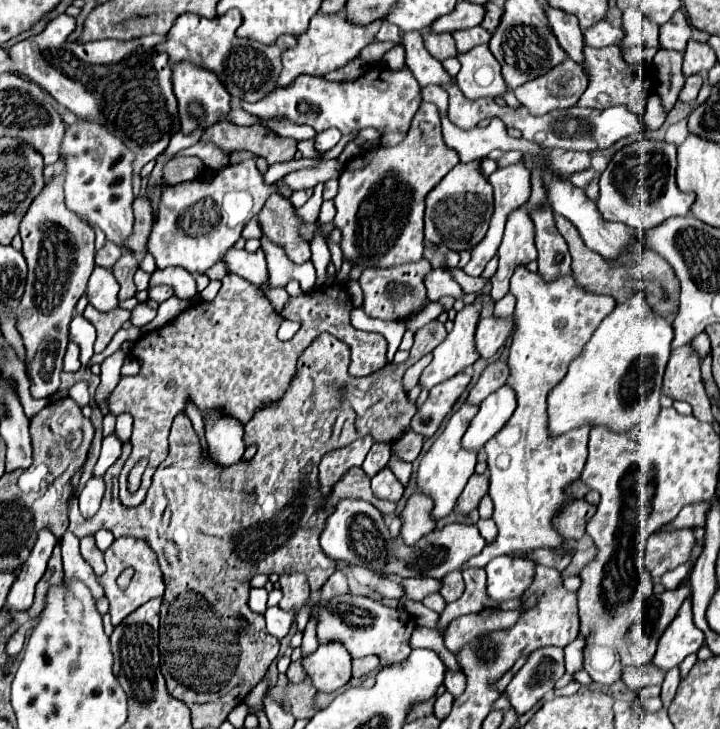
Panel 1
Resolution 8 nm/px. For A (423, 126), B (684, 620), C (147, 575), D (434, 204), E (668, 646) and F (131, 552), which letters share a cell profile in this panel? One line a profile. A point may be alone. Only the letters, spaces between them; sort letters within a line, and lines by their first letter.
A
B E
C F
D

